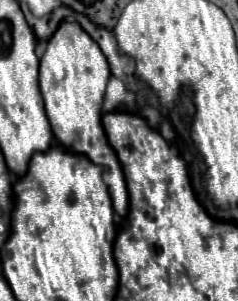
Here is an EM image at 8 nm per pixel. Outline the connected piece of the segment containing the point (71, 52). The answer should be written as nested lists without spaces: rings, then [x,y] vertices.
[[[61,23],[61,27],[49,39],[47,51],[41,57],[39,85],[45,99],[45,111],[59,145],[65,145],[65,149],[73,149],[73,153],[85,153],[89,161],[103,167],[103,179],[109,187],[113,209],[119,217],[125,217],[125,213],[129,211],[127,185],[117,155],[107,143],[101,121],[103,97],[109,77],[109,65],[99,45],[77,23]]]

